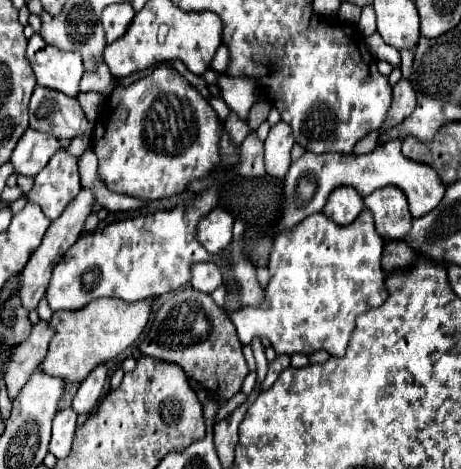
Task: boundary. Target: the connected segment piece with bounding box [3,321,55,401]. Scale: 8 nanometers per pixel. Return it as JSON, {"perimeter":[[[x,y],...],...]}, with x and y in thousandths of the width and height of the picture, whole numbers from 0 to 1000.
{"perimeter":[[[85,684],[67,701],[67,714],[59,719],[59,727],[50,727],[41,740],[33,740],[28,757],[20,761],[20,774],[11,774],[11,795],[7,795],[24,855],[37,846],[37,838],[63,812],[67,795],[85,783],[115,714],[119,714],[119,706],[106,697],[106,689]]]}

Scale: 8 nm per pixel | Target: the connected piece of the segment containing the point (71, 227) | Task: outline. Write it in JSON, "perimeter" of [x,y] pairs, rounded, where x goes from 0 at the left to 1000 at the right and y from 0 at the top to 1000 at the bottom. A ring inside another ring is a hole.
{"perimeter":[[[184,403],[171,407],[171,416],[150,433],[150,441],[132,454],[128,467],[119,467],[111,475],[111,484],[102,488],[102,501],[89,518],[89,527],[67,544],[63,561],[54,565],[54,574],[46,578],[46,591],[41,591],[41,612],[37,612],[37,633],[46,638],[46,650],[67,663],[80,655],[80,646],[93,638],[98,620],[102,620],[102,603],[106,603],[106,591],[111,591],[111,578],[115,569],[128,561],[128,552],[141,544],[141,535],[171,510],[171,501],[180,497],[180,484],[184,484]]]}

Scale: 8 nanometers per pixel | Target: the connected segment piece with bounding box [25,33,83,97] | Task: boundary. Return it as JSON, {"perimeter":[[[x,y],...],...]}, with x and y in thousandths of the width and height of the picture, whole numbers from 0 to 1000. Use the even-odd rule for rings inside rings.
{"perimeter":[[[85,70],[63,83],[59,130],[80,164],[80,177],[150,207],[167,203],[171,173],[180,160],[180,130],[167,113],[141,113],[124,100],[102,96]]]}

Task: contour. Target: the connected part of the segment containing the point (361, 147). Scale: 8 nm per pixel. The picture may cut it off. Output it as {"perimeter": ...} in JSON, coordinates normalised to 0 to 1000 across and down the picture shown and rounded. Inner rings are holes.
{"perimeter":[[[805,279],[796,292],[787,292],[774,309],[770,309],[770,326],[783,330],[783,326],[800,326],[818,313],[818,296],[822,296],[822,279]]]}

